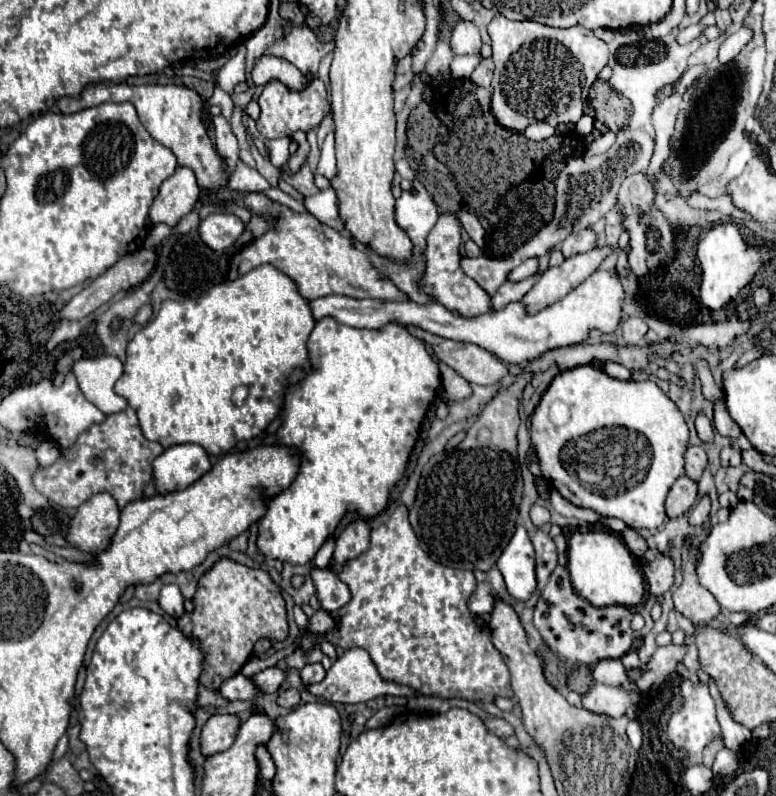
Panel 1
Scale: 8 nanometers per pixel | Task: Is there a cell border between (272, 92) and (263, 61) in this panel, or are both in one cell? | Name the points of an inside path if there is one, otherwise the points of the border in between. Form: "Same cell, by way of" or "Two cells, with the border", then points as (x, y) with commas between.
Two cells, with the border (259, 89), (273, 79), (279, 80), (280, 82), (282, 82), (282, 84), (288, 86), (290, 90), (300, 91), (307, 87), (307, 85)

